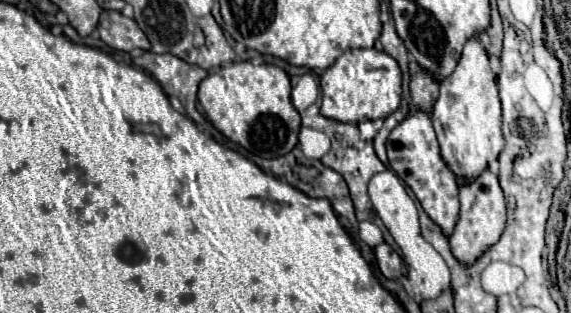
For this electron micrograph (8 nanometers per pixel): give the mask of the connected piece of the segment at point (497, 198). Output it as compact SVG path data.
M485 169L477 179L465 181L459 185L459 199L461 199L461 213L459 221L449 235L451 251L461 263L473 263L487 247L497 243L505 227L505 199L495 173Z

